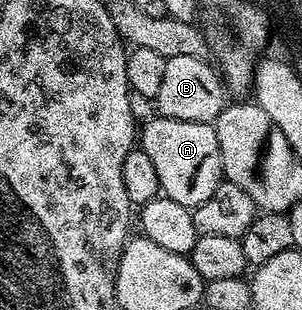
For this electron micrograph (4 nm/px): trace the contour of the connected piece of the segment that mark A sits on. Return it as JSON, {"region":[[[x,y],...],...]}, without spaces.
{"region":[[[155,115],[140,128],[140,146],[156,166],[160,177],[161,195],[180,202],[180,206],[196,209],[200,202],[208,202],[224,183],[220,162],[220,142],[216,142],[213,124],[180,122],[176,118]]]}

